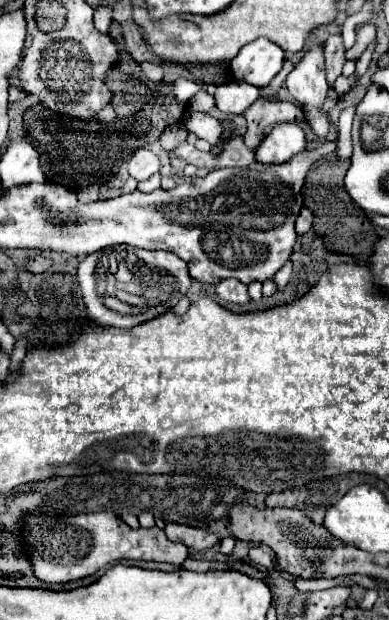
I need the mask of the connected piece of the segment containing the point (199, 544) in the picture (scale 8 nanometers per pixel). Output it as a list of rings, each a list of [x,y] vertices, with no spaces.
[[[167,523],[165,535],[171,541],[179,541],[179,543],[187,545],[187,549],[191,549],[191,551],[203,551],[221,541],[221,537],[215,533],[209,533],[209,531],[203,531],[197,527],[189,527],[189,525],[179,525],[179,523]]]

